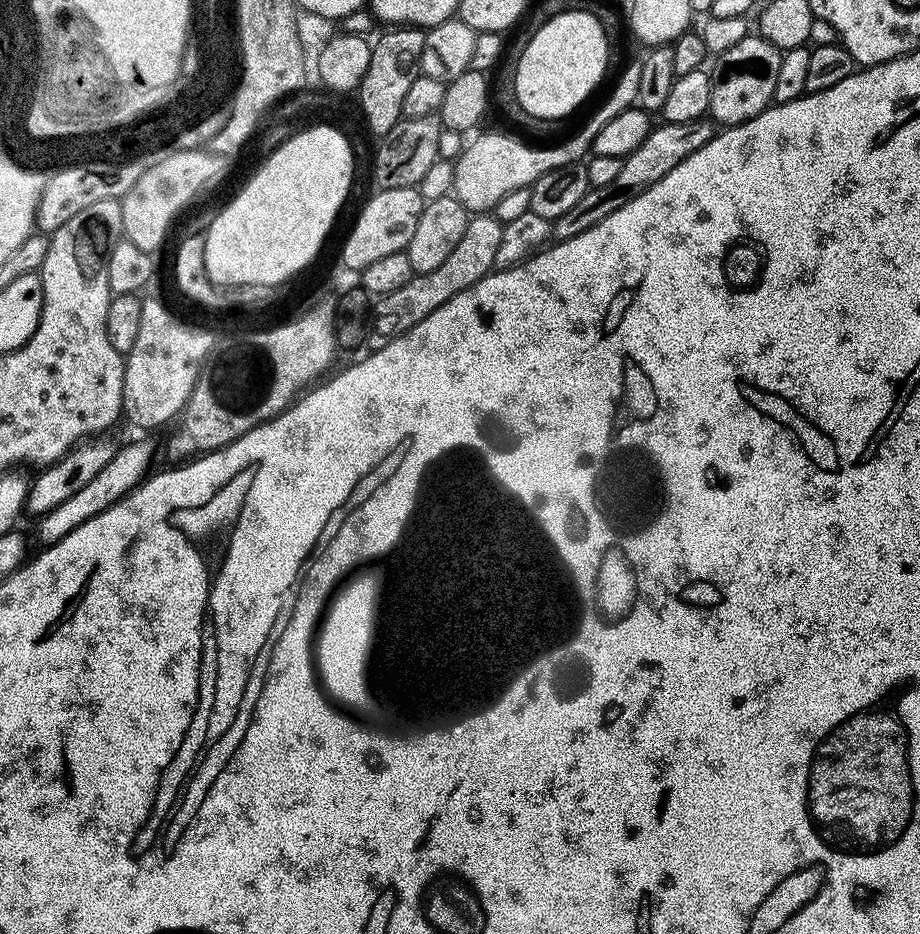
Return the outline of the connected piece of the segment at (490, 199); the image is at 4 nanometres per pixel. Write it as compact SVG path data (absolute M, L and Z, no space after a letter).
M634 62L634 64L630 65L628 69L625 70L624 73L620 76L620 81L617 82L616 85L612 88L612 93L609 94L608 97L605 98L604 101L601 102L600 108L596 108L592 113L589 114L588 117L584 120L584 125L581 126L580 129L577 130L576 133L573 134L569 140L561 139L559 142L561 144L556 144L553 148L535 148L532 144L527 144L524 140L519 140L516 136L507 136L504 132L484 132L480 137L477 138L476 141L469 143L467 147L465 147L464 151L460 153L459 156L456 157L454 163L456 165L456 173L454 174L454 182L452 183L452 187L454 189L454 195L457 200L460 200L464 203L464 207L468 209L469 213L472 214L488 214L495 209L496 204L498 202L502 202L502 198L506 198L506 194L510 194L514 190L522 190L523 188L531 188L532 183L538 178L542 178L542 174L546 174L550 170L554 170L558 166L566 166L567 164L575 164L577 162L583 161L585 157L589 155L592 143L594 142L594 138L598 138L598 130L602 130L602 126L606 126L606 122L610 122L610 118L618 118L618 114L622 114L625 112L627 108L633 107L637 103L638 100L638 82L640 81L640 64Z

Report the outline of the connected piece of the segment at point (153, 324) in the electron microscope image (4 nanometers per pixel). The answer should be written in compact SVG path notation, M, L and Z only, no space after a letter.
M145 299L138 338L124 362L126 420L128 416L129 422L140 428L160 428L171 420L173 423L183 412L213 343L214 336L206 329L183 324L160 300Z

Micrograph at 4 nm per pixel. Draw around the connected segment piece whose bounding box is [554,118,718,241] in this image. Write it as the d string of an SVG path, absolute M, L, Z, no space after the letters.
M711 118L695 120L694 122L678 122L677 124L657 123L651 132L646 134L642 146L622 159L622 170L607 186L591 187L587 194L574 205L574 210L562 214L562 218L554 221L554 236L557 241L578 238L578 234L586 234L590 226L598 226L598 222L610 218L614 210L622 210L626 202L634 202L638 194L650 190L654 182L666 178L678 162L682 162L694 150L706 146L706 142L713 140L717 134L718 125Z

